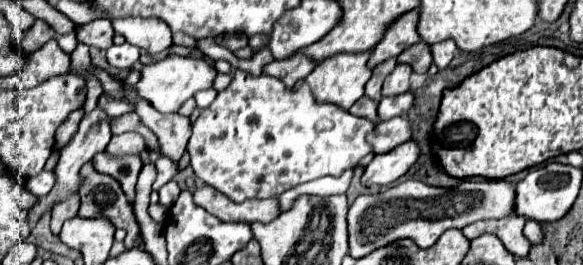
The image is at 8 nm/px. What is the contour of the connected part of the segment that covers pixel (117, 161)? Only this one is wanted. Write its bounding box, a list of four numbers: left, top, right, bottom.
[93,150,143,204]

